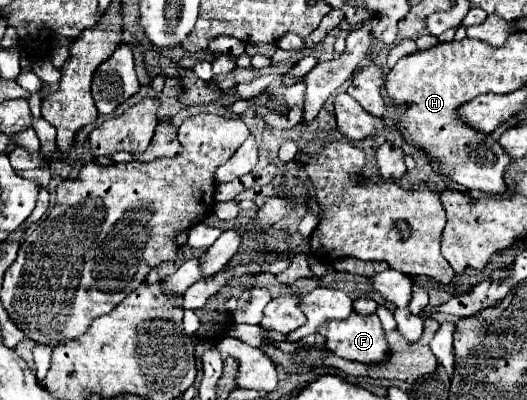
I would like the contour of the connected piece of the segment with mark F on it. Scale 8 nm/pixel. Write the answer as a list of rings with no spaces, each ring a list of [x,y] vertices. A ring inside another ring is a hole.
[[[352,312],[346,320],[330,320],[322,324],[316,332],[324,336],[324,346],[330,352],[352,362],[382,364],[390,352],[376,314],[362,318]]]

